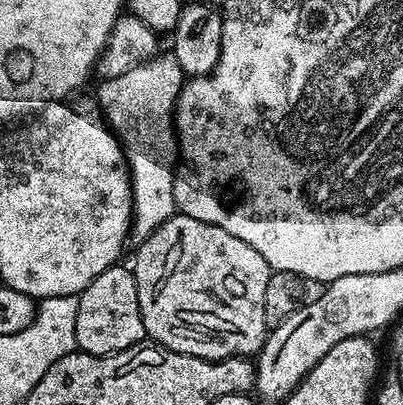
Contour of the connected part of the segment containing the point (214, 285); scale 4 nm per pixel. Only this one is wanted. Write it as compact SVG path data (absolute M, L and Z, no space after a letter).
M175 213L170 219L163 221L163 225L159 225L159 229L155 229L155 233L151 233L151 237L140 240L136 246L137 252L133 255L131 270L135 277L135 285L139 289L139 313L143 317L145 334L152 342L160 343L162 347L172 351L187 353L191 357L214 361L230 359L236 355L256 356L257 352L261 350L261 346L265 344L267 334L263 301L267 294L267 281L271 274L271 268L267 265L267 261L263 261L263 257L257 250L251 249L251 245L247 245L247 241L239 241L239 237L227 233L227 229L219 229L219 225L207 225L207 221L195 221L195 217L187 217L180 213Z

